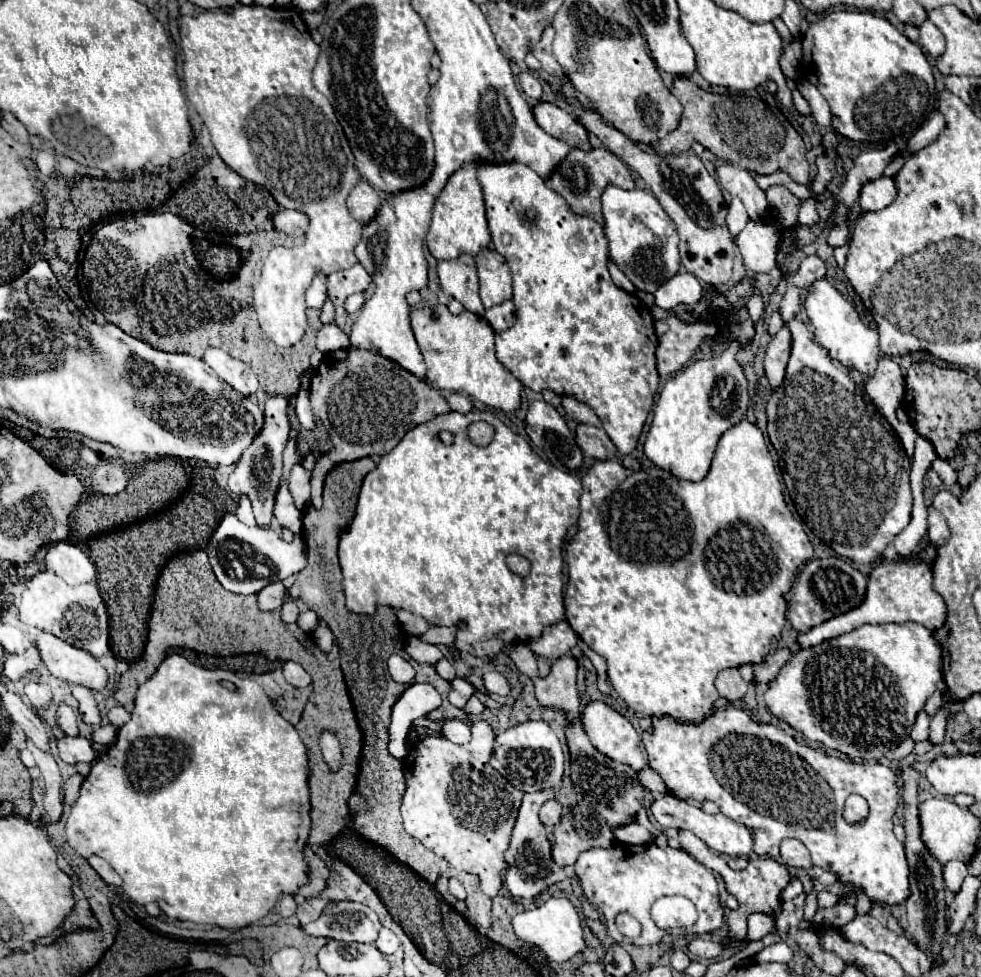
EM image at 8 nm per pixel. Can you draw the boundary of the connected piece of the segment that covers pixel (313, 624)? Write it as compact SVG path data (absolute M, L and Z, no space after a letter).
M307 610L307 612L303 612L303 614L297 618L297 626L299 626L303 632L311 634L311 632L319 626L319 618L317 618L317 614L315 614L313 610Z

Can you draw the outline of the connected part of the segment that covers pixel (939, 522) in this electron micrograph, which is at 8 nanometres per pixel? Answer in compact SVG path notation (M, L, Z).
M929 508L929 542L935 548L939 548L947 542L947 538L949 538L949 528L945 518L935 508Z

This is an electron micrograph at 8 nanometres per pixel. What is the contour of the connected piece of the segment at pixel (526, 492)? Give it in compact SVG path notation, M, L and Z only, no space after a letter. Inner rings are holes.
M449 412L441 414L435 420L415 426L409 430L403 440L381 458L379 466L369 472L363 480L359 502L357 502L357 512L353 522L349 524L347 530L341 532L341 542L339 542L339 562L343 570L343 586L345 586L345 598L347 598L347 608L359 614L375 614L377 606L391 606L391 608L403 608L409 610L415 616L425 618L431 626L457 626L455 634L455 648L463 654L471 654L477 658L495 658L503 652L505 644L519 644L531 638L537 638L543 634L543 628L553 626L561 620L565 620L565 608L563 608L563 538L569 530L569 526L577 524L579 518L579 496L581 496L581 480L577 474L559 470L549 462L543 462L529 442L515 434L511 428L507 428L499 418L495 418L491 412ZM485 420L495 428L495 438L491 440L489 446L475 446L469 436L467 428L471 422ZM441 430L449 430L453 434L453 444L445 446L437 434ZM509 554L519 554L531 562L531 572L527 576L517 576L507 568L505 558Z

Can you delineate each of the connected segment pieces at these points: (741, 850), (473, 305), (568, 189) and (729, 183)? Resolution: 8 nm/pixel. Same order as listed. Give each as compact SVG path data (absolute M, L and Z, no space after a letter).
M667 794L659 800L655 800L651 804L651 812L655 816L655 820L663 826L663 828L675 828L675 830L689 830L693 832L697 838L701 838L711 850L717 850L721 854L729 854L729 856L747 856L751 850L753 850L753 838L751 838L751 832L739 824L739 822L733 822L731 818L723 816L723 814L705 814L701 808L697 806L691 806L689 802L685 800L679 800L675 798L673 794Z
M461 254L455 260L437 262L437 274L441 280L441 290L455 300L459 300L465 310L483 316L485 308L479 300L479 280L475 258L471 254Z
M579 148L571 150L569 156L555 168L551 178L545 182L551 190L561 194L571 210L581 216L595 218L599 224L603 224L603 212L601 212L601 194L607 186L623 186L623 190L633 190L635 182L631 176L631 170L609 150L605 148L593 148L589 152L583 152Z
M719 162L717 178L721 188L725 188L731 196L743 202L751 220L759 220L769 212L771 206L765 198L765 192L759 190L759 186L755 186L755 178L747 170L729 162Z

